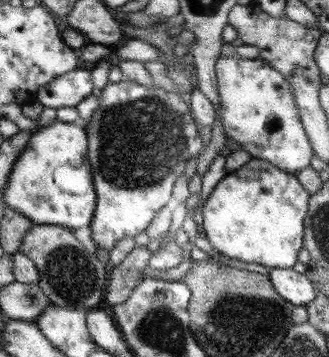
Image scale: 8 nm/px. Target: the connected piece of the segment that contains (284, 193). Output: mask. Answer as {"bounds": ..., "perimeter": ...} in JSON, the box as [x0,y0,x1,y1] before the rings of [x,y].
{"bounds":[202,158,311,269],"perimeter":[[[250,158],[244,166],[237,168],[234,172],[228,173],[216,183],[206,201],[202,205],[202,226],[204,227],[204,237],[214,250],[227,258],[234,258],[240,262],[254,262],[260,266],[266,266],[268,269],[285,268],[291,269],[294,262],[297,260],[298,251],[303,247],[303,220],[307,214],[308,199],[311,198],[310,193],[300,184],[299,179],[293,173],[284,172],[283,169],[276,168],[275,165],[270,164],[266,160]]]}

